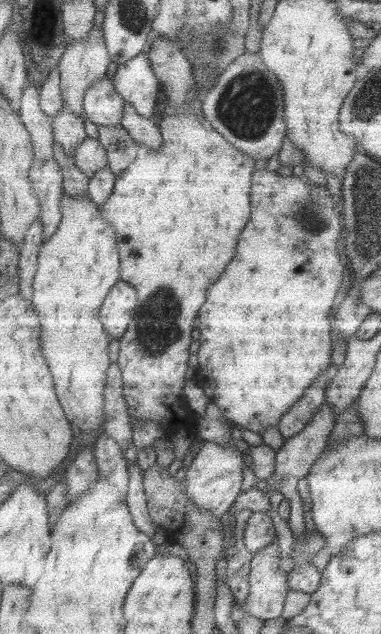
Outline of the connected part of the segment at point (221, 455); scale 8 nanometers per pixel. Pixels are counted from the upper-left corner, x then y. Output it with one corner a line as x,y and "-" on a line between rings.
208,441
198,442
198,453
194,456
188,466
184,476
184,493
190,503
194,503
196,509
200,511
210,511
216,519
221,519
222,515
231,508
241,487
242,468
247,460
235,445
214,444

